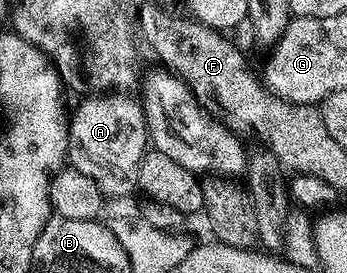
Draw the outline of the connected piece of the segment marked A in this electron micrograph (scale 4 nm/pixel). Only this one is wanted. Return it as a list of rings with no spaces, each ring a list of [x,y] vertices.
[[[99,92],[96,98],[87,98],[79,107],[75,114],[69,118],[69,145],[67,147],[67,157],[70,165],[77,172],[92,178],[99,186],[99,191],[105,196],[111,194],[115,198],[123,198],[126,194],[136,193],[139,184],[139,165],[143,155],[149,149],[149,139],[147,136],[147,117],[143,115],[142,105],[131,98],[126,98],[123,94],[111,94],[115,92]]]

